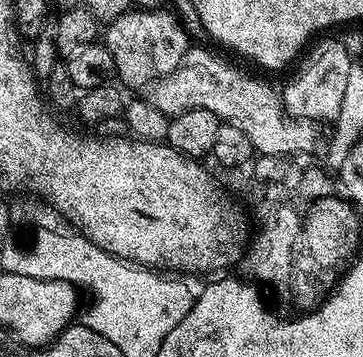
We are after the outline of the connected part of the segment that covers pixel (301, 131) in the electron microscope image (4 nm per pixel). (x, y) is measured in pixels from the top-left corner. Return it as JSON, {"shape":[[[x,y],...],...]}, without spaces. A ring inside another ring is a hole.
{"shape":[[[196,44],[184,54],[179,67],[170,72],[165,78],[158,78],[155,82],[148,83],[146,87],[146,100],[158,108],[158,112],[167,114],[181,114],[190,108],[206,108],[206,112],[214,112],[224,122],[233,122],[246,136],[250,136],[250,144],[257,155],[275,154],[279,156],[291,156],[295,150],[312,150],[316,146],[317,123],[305,118],[292,118],[284,110],[284,99],[281,91],[276,90],[268,82],[263,82],[260,78],[255,78],[252,74],[247,74],[244,70],[239,70],[236,66],[231,66],[224,58],[219,58],[216,54],[211,54],[206,47]]]}

